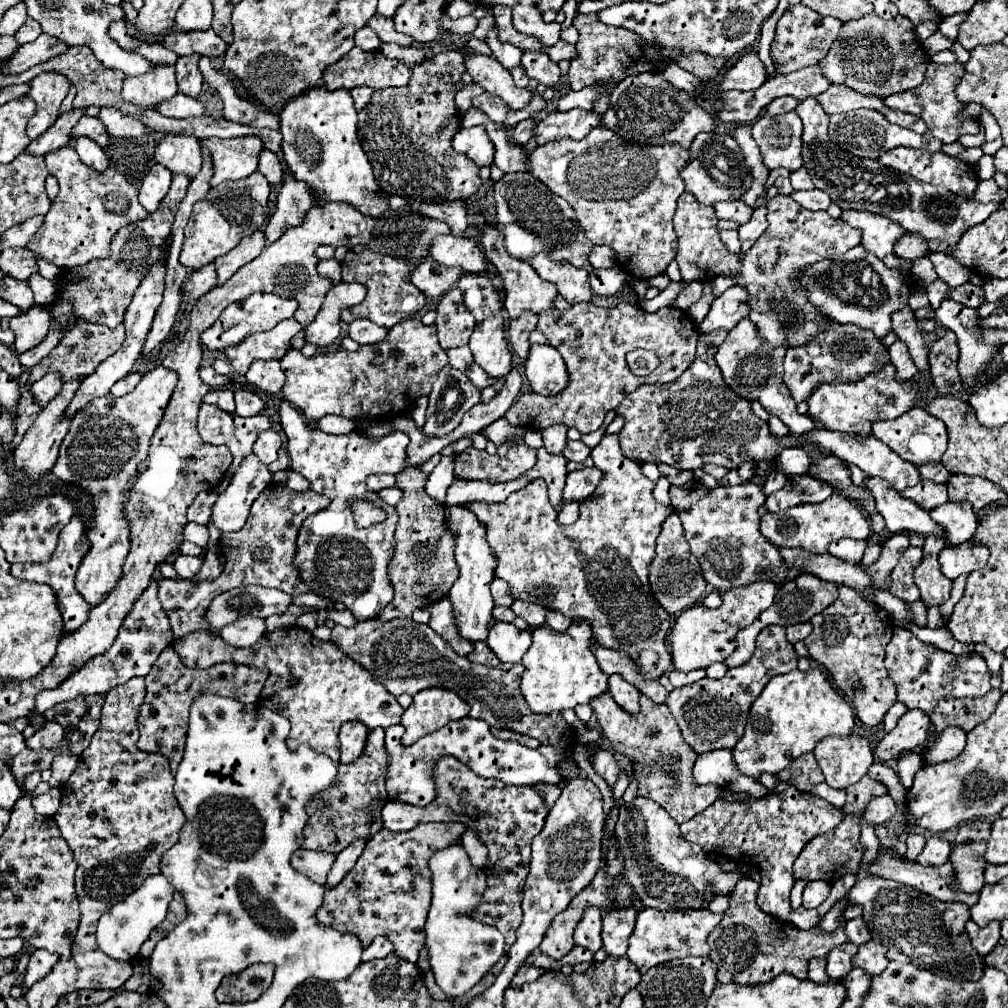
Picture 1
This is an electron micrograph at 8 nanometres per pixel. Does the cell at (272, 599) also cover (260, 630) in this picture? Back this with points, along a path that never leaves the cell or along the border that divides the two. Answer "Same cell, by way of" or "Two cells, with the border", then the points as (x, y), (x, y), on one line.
Two cells, with the border (219, 633), (222, 628), (235, 622), (238, 618), (242, 618), (242, 616), (250, 615), (266, 619)

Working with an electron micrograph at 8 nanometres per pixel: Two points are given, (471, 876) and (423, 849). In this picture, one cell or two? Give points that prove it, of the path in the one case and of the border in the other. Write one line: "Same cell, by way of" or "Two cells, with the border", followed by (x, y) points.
Two cells, with the border (425, 942), (424, 928), (432, 901), (432, 873), (429, 861), (438, 850), (443, 850), (448, 846), (458, 843)

